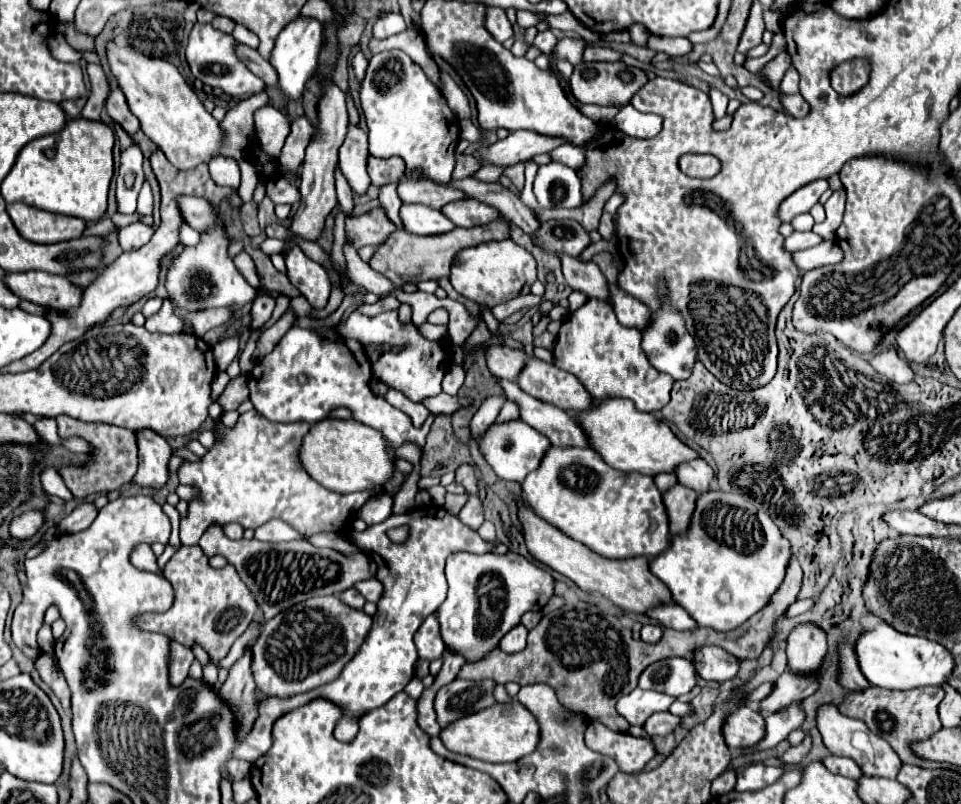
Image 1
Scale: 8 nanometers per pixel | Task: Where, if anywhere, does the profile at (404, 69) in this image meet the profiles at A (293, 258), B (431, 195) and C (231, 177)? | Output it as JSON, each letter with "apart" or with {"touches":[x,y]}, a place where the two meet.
{"A":"apart","B":{"touches":[433,182]},"C":"apart"}

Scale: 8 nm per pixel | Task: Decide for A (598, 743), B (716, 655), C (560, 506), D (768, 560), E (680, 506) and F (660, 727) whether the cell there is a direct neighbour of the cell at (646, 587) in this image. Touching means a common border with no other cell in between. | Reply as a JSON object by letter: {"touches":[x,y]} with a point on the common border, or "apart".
{"A":"apart","B":"apart","C":{"touches":[578,540]},"D":{"touches":[660,580]},"E":"apart","F":"apart"}

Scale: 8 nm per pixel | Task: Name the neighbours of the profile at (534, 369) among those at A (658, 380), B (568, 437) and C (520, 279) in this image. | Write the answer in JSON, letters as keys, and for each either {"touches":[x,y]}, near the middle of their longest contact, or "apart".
{"A":{"touches":[575,377]},"B":{"touches":[540,399]},"C":"apart"}

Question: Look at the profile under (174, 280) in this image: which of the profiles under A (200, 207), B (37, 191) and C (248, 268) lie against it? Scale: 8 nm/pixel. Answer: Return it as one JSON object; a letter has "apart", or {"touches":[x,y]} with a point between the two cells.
{"A":{"touches":[213,220]},"B":"apart","C":{"touches":[243,276]}}

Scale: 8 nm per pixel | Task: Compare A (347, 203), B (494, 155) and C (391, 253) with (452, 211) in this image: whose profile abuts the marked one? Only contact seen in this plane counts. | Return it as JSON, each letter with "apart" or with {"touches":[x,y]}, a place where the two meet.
{"A":"apart","B":"apart","C":{"touches":[478,225]}}

